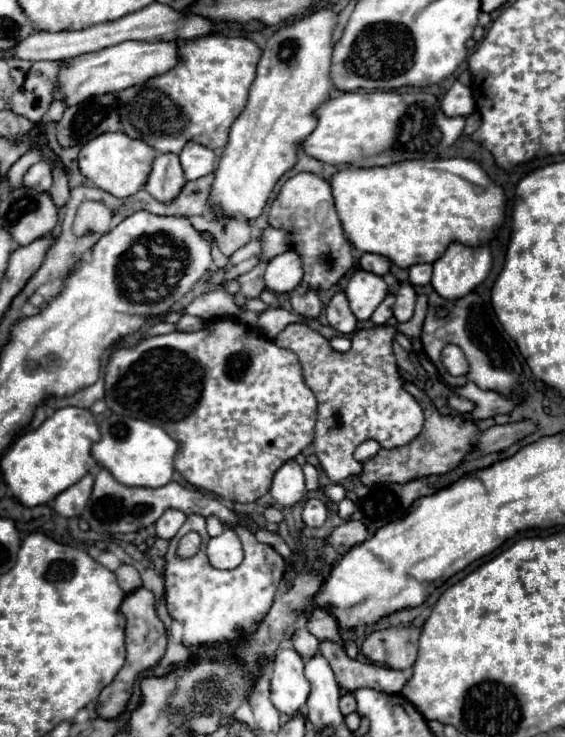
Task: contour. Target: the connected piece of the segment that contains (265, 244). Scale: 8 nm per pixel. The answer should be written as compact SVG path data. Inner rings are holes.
M272 227L264 229L260 235L260 241L262 241L262 251L260 251L258 259L262 263L266 263L272 257L290 249L290 241L284 237L284 233L280 233L280 229L272 229Z

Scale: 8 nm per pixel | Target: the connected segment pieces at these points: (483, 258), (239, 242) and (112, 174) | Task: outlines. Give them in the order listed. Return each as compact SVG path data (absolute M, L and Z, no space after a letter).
M450 243L446 253L434 263L432 287L444 299L462 297L488 277L490 267L492 255L486 245L466 247L462 243Z
M188 217L194 229L198 231L210 231L216 241L220 251L230 257L236 253L240 247L252 241L252 227L246 221L224 221L224 219L210 219L210 217Z
M116 131L116 133L104 133L88 141L88 145L84 145L78 155L78 165L82 175L90 179L98 189L108 191L114 197L130 197L146 185L156 157L158 157L156 149L152 149L144 141L130 139L126 133Z

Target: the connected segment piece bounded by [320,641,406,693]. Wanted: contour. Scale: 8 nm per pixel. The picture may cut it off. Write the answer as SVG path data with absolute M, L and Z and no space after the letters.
M332 641L320 643L320 655L324 655L326 661L330 663L338 685L350 693L362 687L382 693L400 693L400 689L406 683L402 671L388 669L382 665L352 661L344 653L344 649L340 645L332 645Z

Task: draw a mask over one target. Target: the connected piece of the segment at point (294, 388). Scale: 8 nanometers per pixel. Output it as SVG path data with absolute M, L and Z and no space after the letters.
M212 319L206 323L204 329L200 331L192 331L192 333L182 333L182 331L174 331L168 335L158 335L158 337L146 337L142 339L138 345L134 347L120 347L110 355L110 361L106 365L106 375L104 375L104 383L106 383L106 405L108 409L112 409L118 415L126 415L126 417L136 417L142 421L148 421L152 425L162 427L172 439L176 439L180 443L180 449L176 453L174 459L174 467L176 471L196 489L204 489L210 491L222 499L228 501L238 501L238 503L250 503L256 501L260 497L264 497L270 491L272 485L272 477L274 473L290 459L294 459L306 445L310 445L312 441L312 433L314 433L314 423L316 423L316 397L312 393L312 389L306 385L304 381L304 373L302 373L302 365L300 359L294 351L290 349L280 349L276 347L272 341L264 341L262 347L252 347L250 345L250 329L234 319Z

